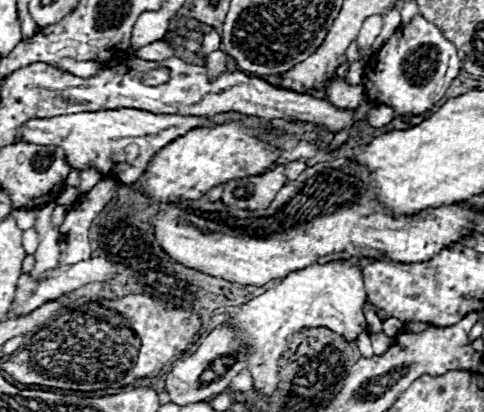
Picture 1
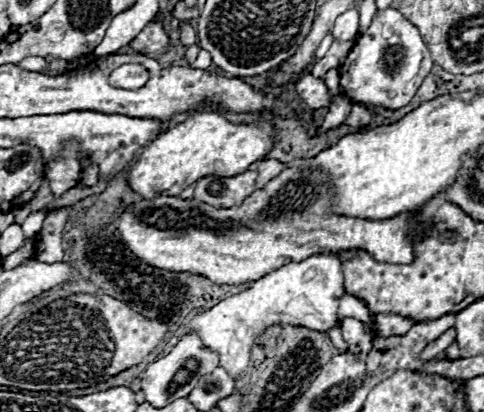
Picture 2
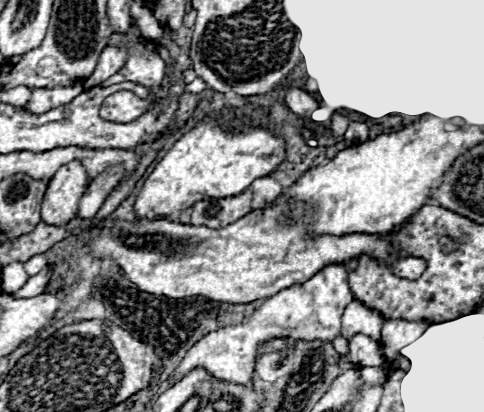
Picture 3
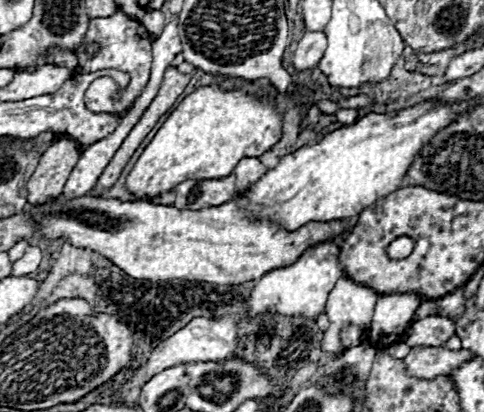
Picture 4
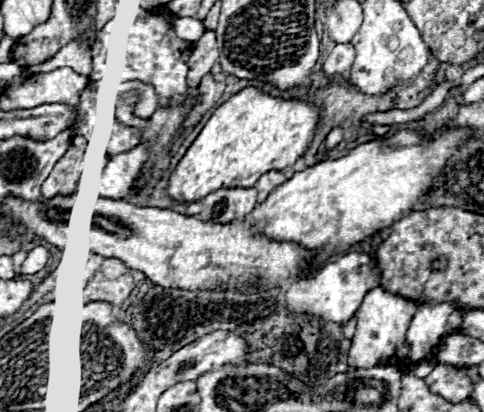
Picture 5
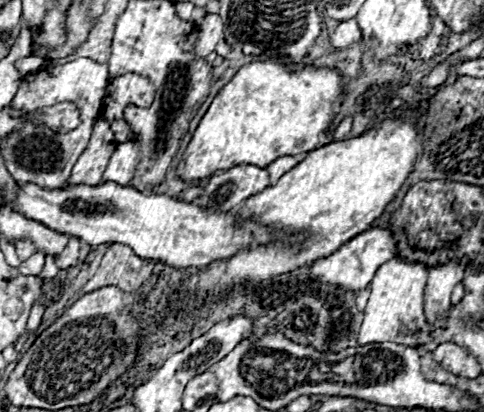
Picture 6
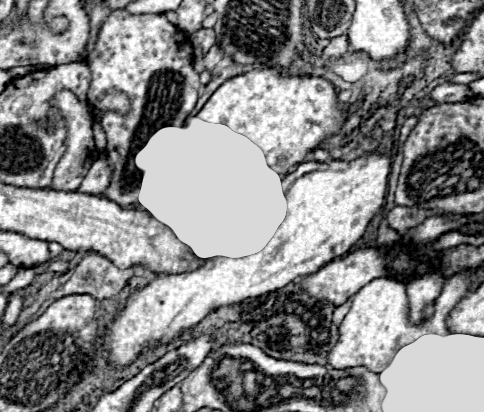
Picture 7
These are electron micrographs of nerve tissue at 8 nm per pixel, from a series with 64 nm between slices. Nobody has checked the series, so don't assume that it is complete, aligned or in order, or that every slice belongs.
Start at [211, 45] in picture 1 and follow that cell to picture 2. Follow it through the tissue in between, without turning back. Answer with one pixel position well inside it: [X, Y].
[189, 38]

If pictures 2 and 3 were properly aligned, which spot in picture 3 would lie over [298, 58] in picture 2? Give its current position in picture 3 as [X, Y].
[289, 77]

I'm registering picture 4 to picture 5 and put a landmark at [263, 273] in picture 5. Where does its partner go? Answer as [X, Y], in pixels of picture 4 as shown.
[240, 261]

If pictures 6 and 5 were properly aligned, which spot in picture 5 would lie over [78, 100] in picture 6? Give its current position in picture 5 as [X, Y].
[58, 107]

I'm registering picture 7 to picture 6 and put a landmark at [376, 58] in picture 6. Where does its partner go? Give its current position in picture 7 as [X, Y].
[362, 80]

